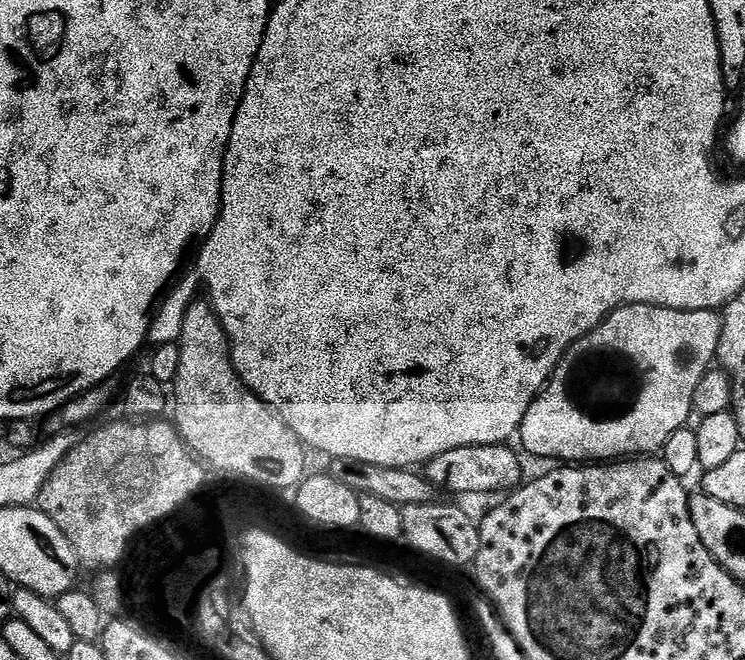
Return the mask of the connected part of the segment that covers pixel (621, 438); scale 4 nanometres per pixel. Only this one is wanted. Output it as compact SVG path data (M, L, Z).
M628 304L625 308L614 310L604 321L596 327L593 332L588 332L578 343L573 344L565 354L560 365L552 374L551 380L544 385L544 391L536 397L530 410L526 410L526 418L522 418L518 440L521 440L523 451L532 455L541 455L542 458L558 458L563 462L616 462L621 458L640 458L645 454L656 454L668 443L671 435L679 428L685 427L689 423L688 415L692 416L694 409L692 399L698 387L698 382L702 381L713 367L717 359L716 351L720 345L720 335L722 334L722 316L716 310L670 310L669 308L659 308L653 304Z

